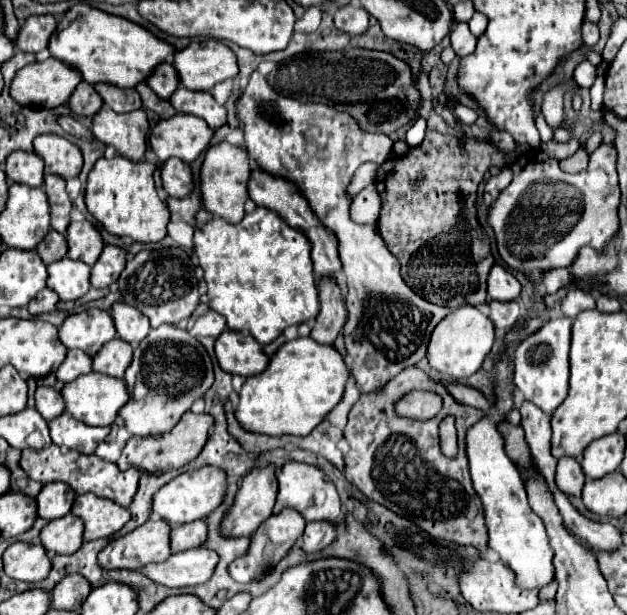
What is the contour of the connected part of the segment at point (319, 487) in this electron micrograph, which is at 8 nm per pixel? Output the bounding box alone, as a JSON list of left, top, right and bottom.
[273,462,345,528]

